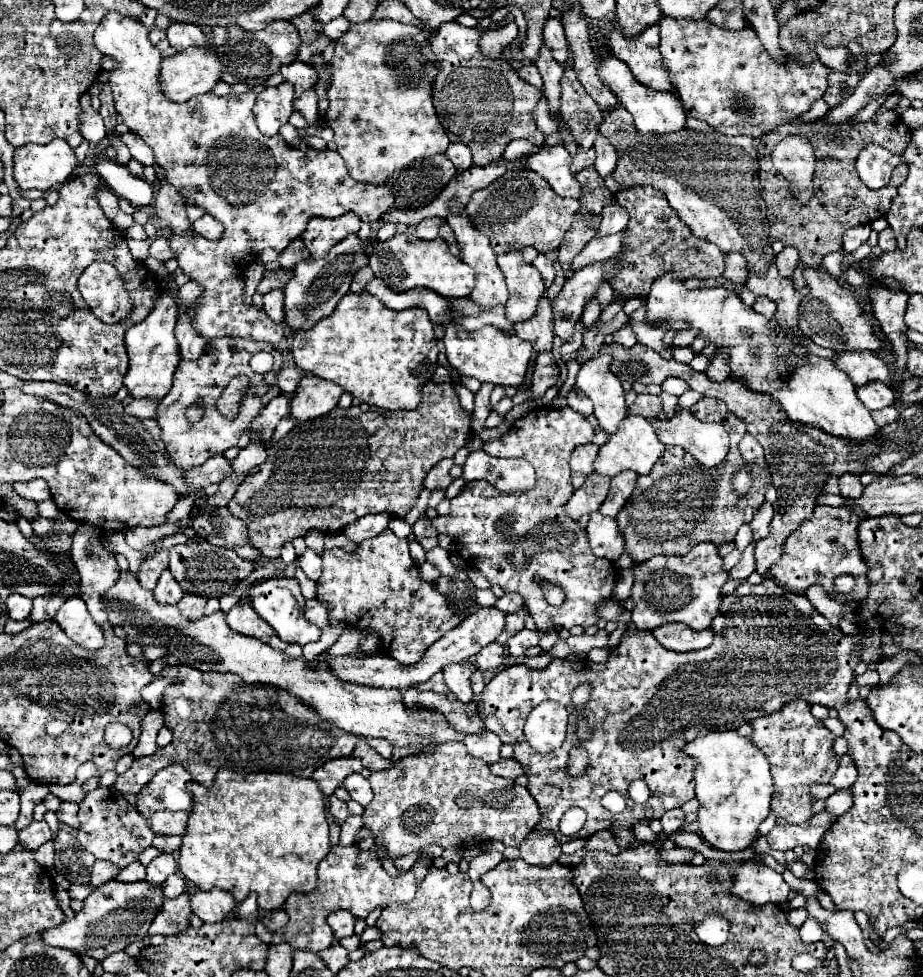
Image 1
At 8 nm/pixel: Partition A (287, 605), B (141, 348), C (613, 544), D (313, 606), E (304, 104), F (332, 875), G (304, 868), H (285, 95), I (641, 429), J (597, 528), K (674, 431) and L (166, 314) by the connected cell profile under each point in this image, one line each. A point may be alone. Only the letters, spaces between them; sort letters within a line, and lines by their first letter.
A
B L
C J
D
E
F
G
H
I
K

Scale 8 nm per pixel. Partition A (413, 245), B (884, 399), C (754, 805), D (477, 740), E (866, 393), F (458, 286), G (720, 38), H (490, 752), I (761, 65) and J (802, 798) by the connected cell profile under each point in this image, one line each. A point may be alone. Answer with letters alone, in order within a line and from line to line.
A F
B E
C
D H
G I
J

